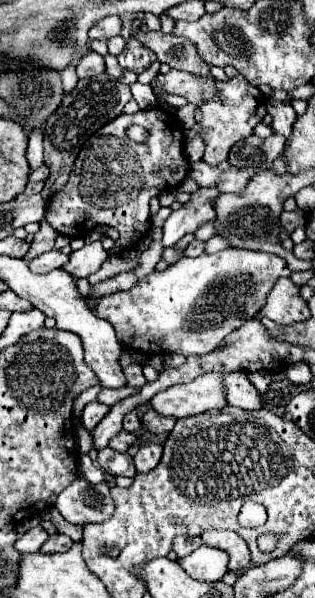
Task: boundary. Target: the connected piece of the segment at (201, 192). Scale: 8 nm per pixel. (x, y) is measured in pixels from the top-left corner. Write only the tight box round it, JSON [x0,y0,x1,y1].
[162,187,220,247]

